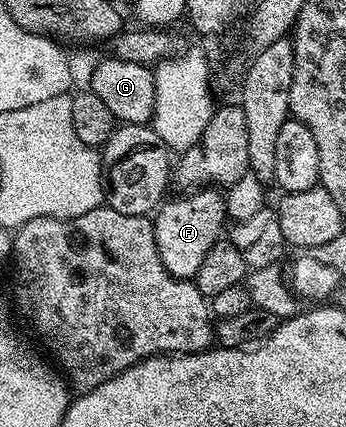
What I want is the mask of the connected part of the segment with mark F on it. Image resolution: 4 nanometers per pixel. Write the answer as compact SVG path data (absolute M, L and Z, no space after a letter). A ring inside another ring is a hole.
M194 189L178 198L182 199L172 200L173 198L171 198L169 201L163 202L153 216L156 249L160 253L160 261L164 261L164 269L168 269L168 273L172 273L172 277L193 280L194 275L200 273L200 265L204 261L204 256L212 250L212 245L216 245L223 238L222 226L227 226L228 223L226 196L218 189Z

